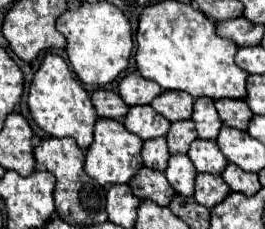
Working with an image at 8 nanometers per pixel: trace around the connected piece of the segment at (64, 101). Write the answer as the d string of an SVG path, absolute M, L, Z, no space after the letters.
M46 54L40 68L36 70L28 92L28 108L34 122L50 136L70 136L78 142L82 150L86 150L92 144L92 128L96 122L94 106L84 86L76 80L74 72L58 54Z

